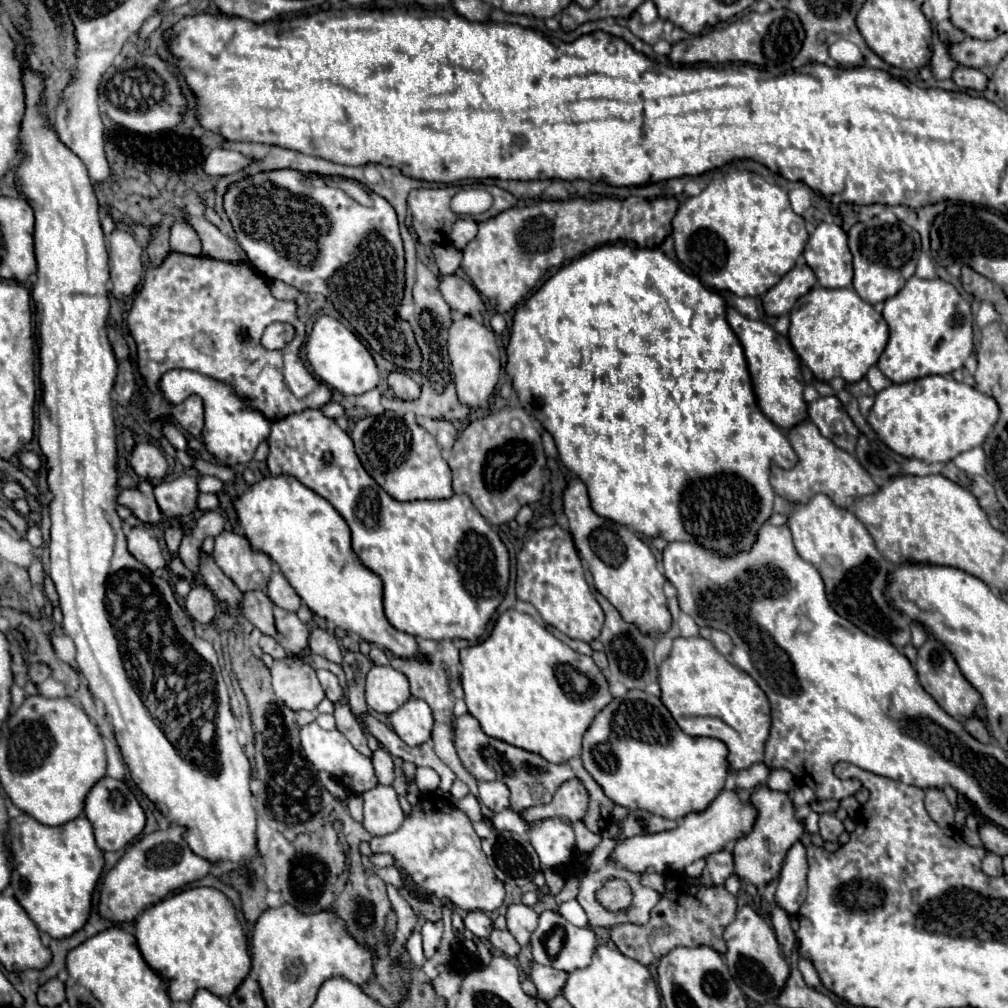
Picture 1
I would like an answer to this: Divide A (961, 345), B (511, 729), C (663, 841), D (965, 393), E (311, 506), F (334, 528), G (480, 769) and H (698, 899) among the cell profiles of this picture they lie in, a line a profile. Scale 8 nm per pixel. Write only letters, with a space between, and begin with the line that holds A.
A
B
C
D
E F
G
H

